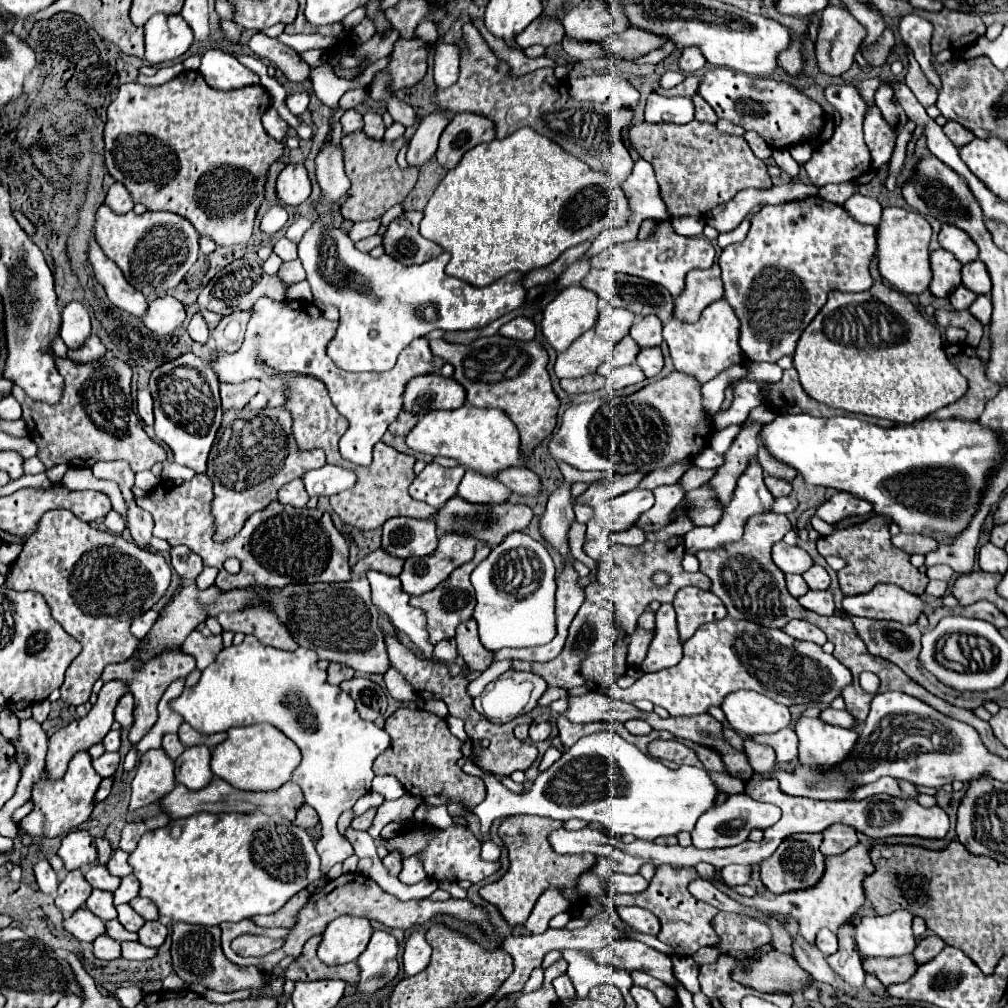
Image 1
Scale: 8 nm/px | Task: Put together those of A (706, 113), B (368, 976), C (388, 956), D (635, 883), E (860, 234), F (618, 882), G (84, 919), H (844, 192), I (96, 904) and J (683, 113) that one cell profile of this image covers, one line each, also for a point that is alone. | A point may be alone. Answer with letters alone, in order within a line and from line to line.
A
B C
D F
E
G
H
I
J

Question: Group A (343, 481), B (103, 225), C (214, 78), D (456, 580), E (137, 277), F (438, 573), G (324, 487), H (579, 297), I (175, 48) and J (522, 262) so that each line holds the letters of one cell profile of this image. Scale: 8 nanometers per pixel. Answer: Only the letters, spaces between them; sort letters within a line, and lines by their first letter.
A G
B E
C
D
F
H
I
J

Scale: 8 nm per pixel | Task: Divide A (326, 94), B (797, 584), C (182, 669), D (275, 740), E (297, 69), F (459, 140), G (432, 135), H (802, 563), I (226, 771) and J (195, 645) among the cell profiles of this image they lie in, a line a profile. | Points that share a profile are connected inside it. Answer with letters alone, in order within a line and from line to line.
A
B
C
D I
E
F
G
H
J

